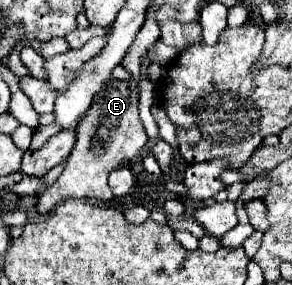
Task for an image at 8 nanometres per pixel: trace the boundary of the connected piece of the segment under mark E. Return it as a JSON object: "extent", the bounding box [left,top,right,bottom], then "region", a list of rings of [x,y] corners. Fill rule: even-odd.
{"extent":[36,65,148,215],"region":[[[122,65],[116,67],[116,71],[112,71],[112,75],[106,79],[102,91],[96,93],[96,99],[92,103],[96,103],[96,109],[90,107],[90,115],[86,115],[86,119],[76,127],[76,145],[70,157],[66,159],[66,169],[56,179],[56,183],[40,195],[40,201],[36,205],[40,215],[50,213],[64,199],[72,197],[110,201],[114,195],[108,187],[108,173],[116,169],[120,163],[130,161],[134,155],[138,155],[148,141],[144,125],[138,117],[138,85]]]}

